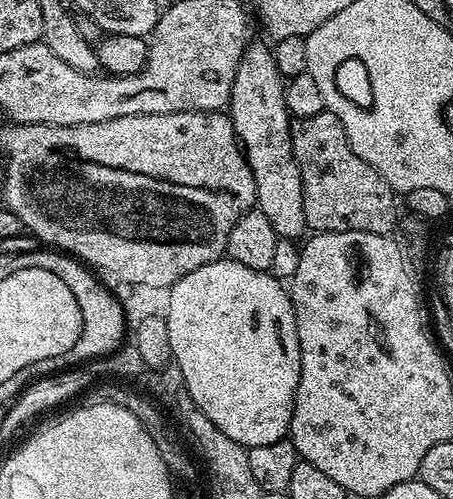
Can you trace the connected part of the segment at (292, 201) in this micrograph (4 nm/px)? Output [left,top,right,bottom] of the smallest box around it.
[228,44,308,239]

